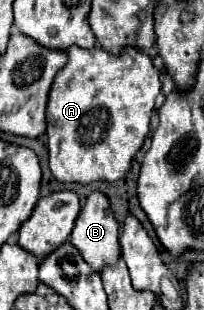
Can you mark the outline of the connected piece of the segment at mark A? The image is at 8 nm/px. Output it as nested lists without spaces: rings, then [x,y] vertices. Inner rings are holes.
[[[69,47],[69,63],[57,73],[49,103],[47,103],[47,149],[49,167],[57,181],[93,183],[99,179],[117,181],[131,167],[131,159],[143,145],[149,133],[149,119],[155,109],[157,95],[161,93],[161,71],[153,65],[153,59],[141,51],[127,47],[119,55],[105,51],[103,47]]]

